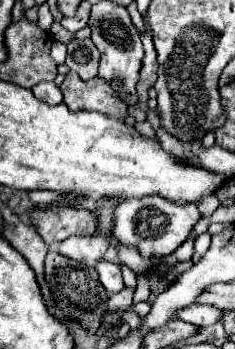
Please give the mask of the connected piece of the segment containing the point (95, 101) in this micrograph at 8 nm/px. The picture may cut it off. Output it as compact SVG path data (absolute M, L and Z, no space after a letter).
M70 71L60 85L60 91L64 93L64 103L70 111L100 111L106 117L120 121L126 121L128 117L128 105L116 97L110 83L102 81L102 77L82 81Z

